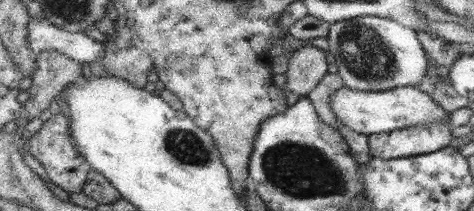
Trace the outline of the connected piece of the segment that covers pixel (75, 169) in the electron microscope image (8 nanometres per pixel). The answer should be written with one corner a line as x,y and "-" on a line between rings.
63,111
53,115
49,121
43,123
43,128
37,134
29,137
30,143
27,144
27,150
45,168
49,181
55,181
62,189
81,193
92,167
75,148
70,138
69,123
70,121

